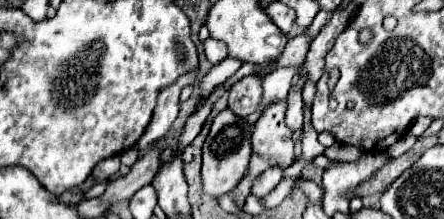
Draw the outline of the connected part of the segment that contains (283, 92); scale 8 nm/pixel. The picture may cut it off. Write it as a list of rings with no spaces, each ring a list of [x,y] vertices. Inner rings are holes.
[[[292,65],[292,67],[280,67],[280,69],[272,71],[270,75],[264,77],[264,81],[262,81],[262,85],[264,85],[262,103],[258,105],[258,109],[256,109],[254,115],[248,115],[248,117],[246,117],[252,125],[258,121],[258,117],[262,115],[262,111],[264,111],[266,107],[270,107],[270,105],[286,99],[288,91],[290,91],[290,87],[292,87],[292,77],[294,77],[296,69],[298,69],[298,67],[294,67],[294,65]]]

